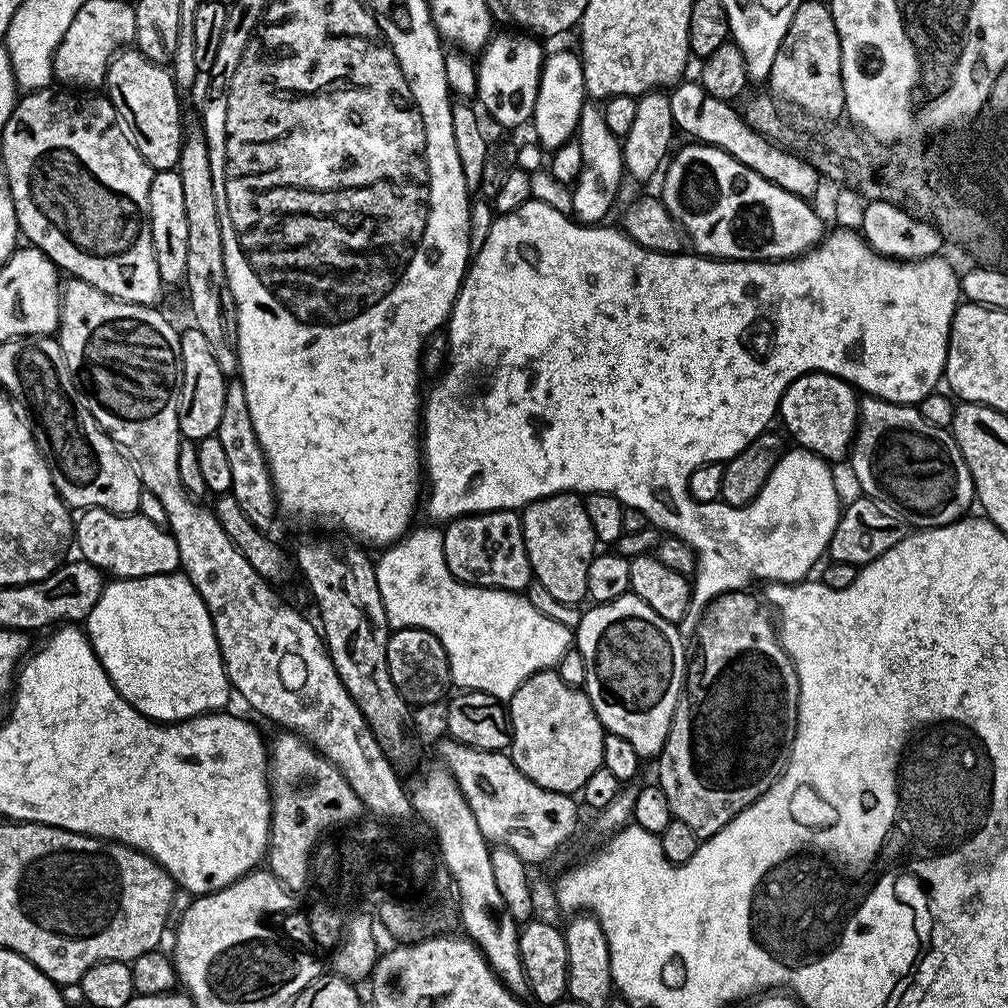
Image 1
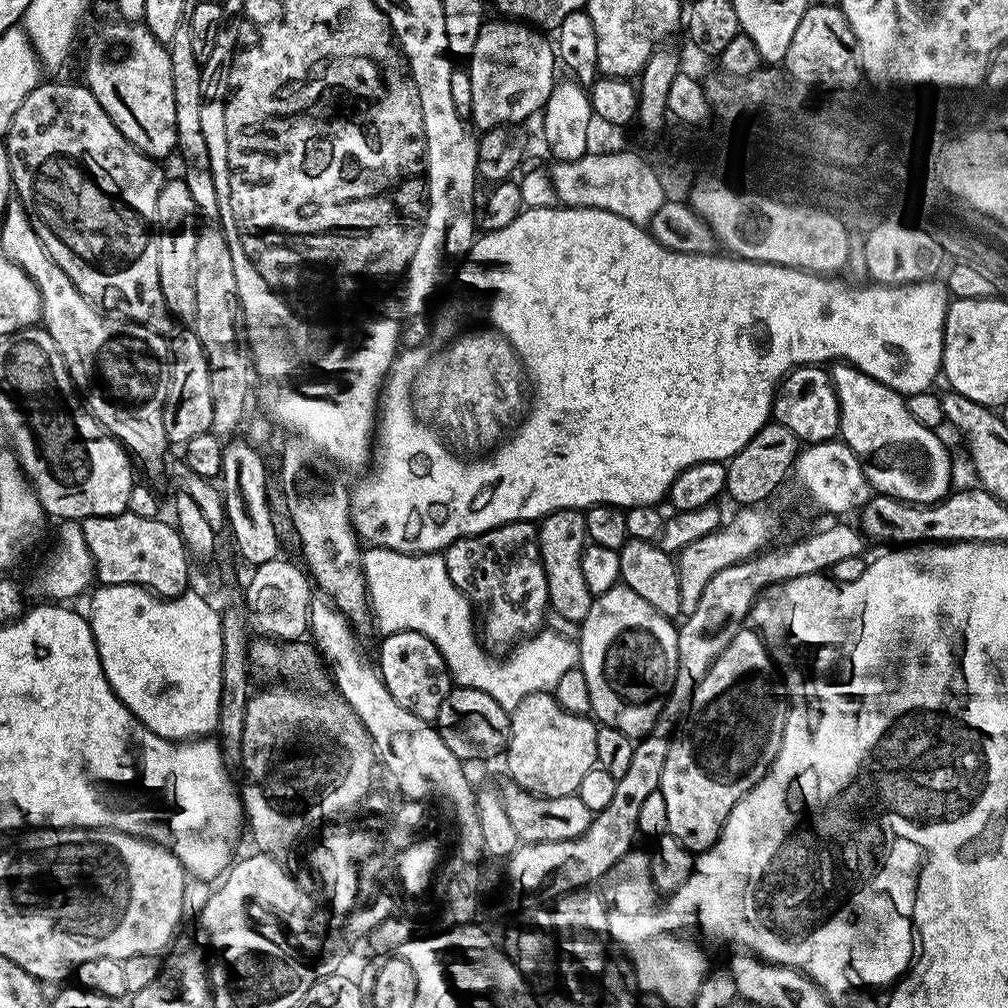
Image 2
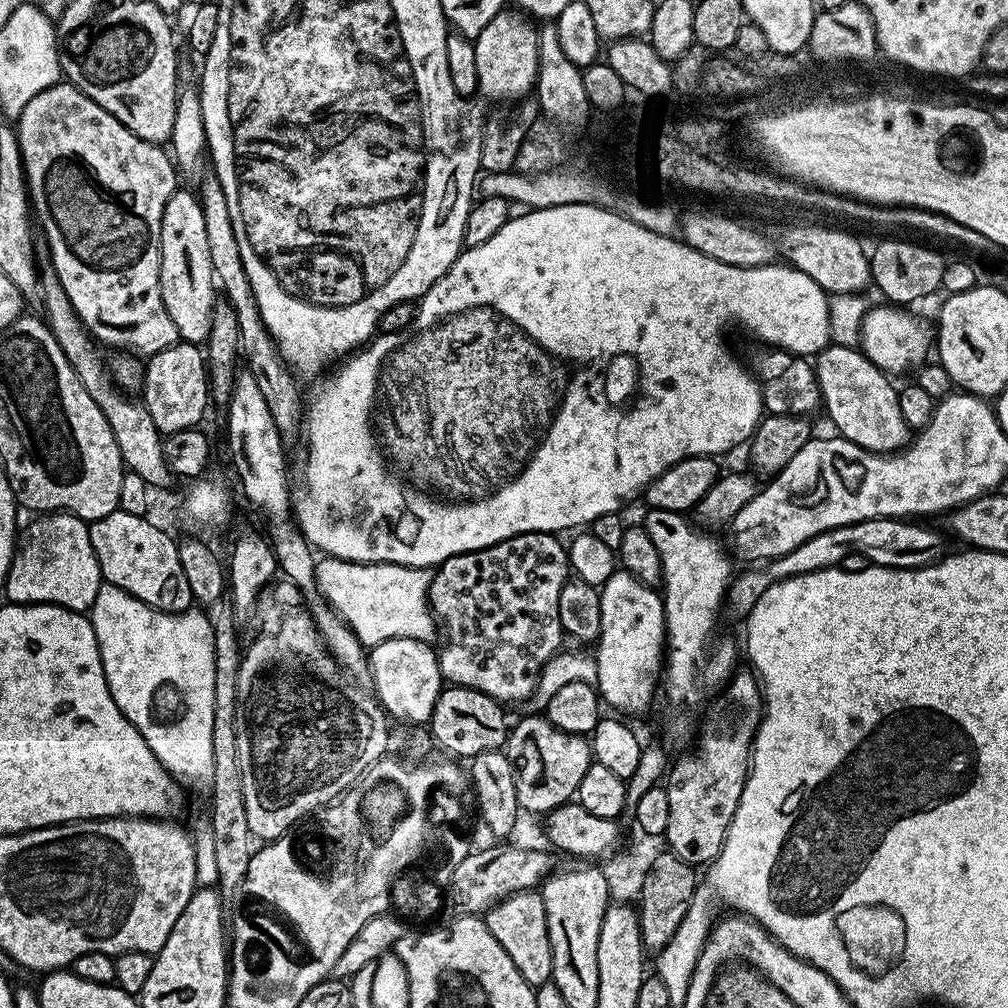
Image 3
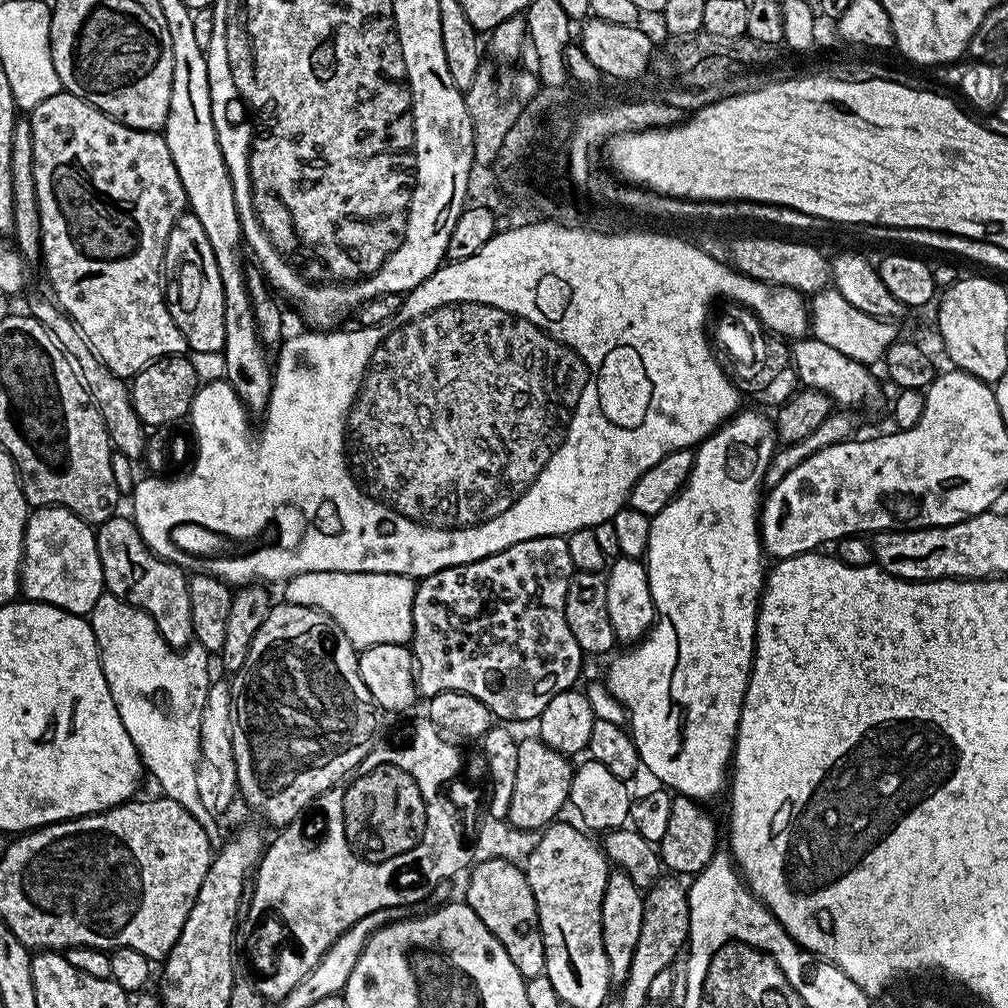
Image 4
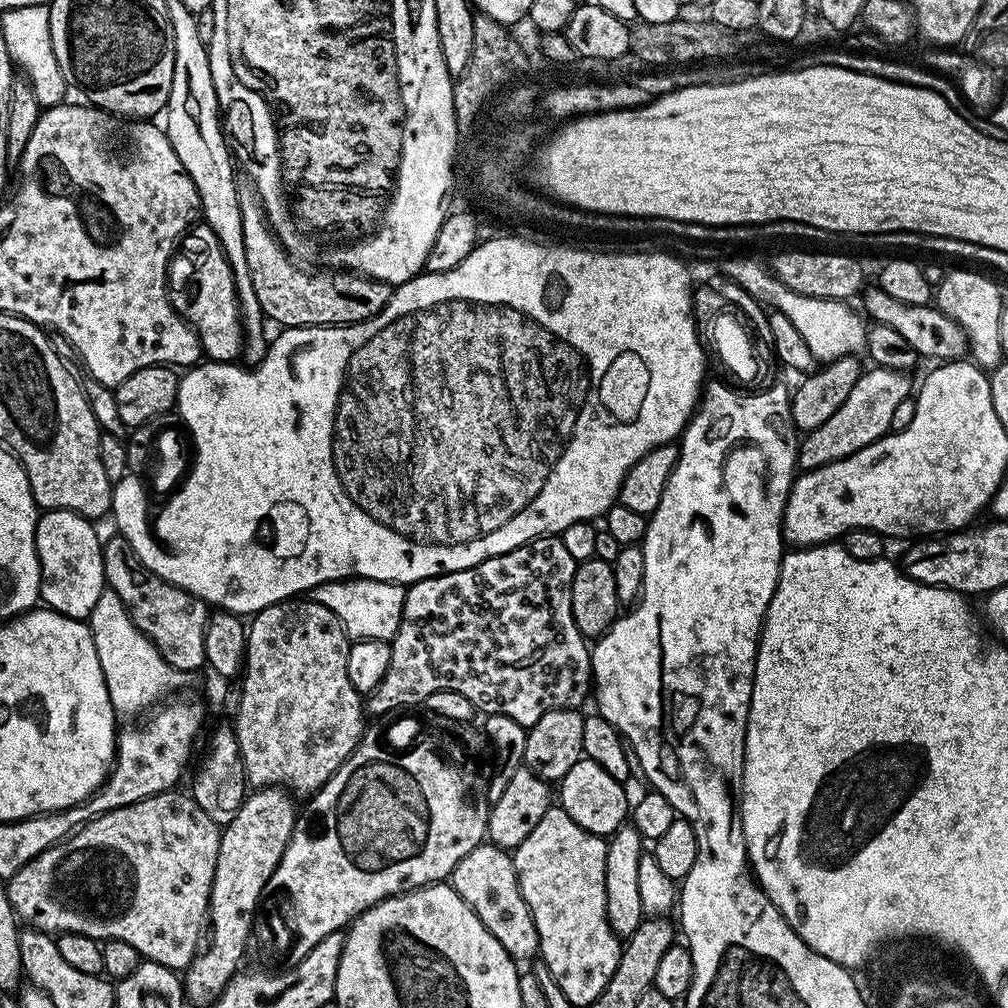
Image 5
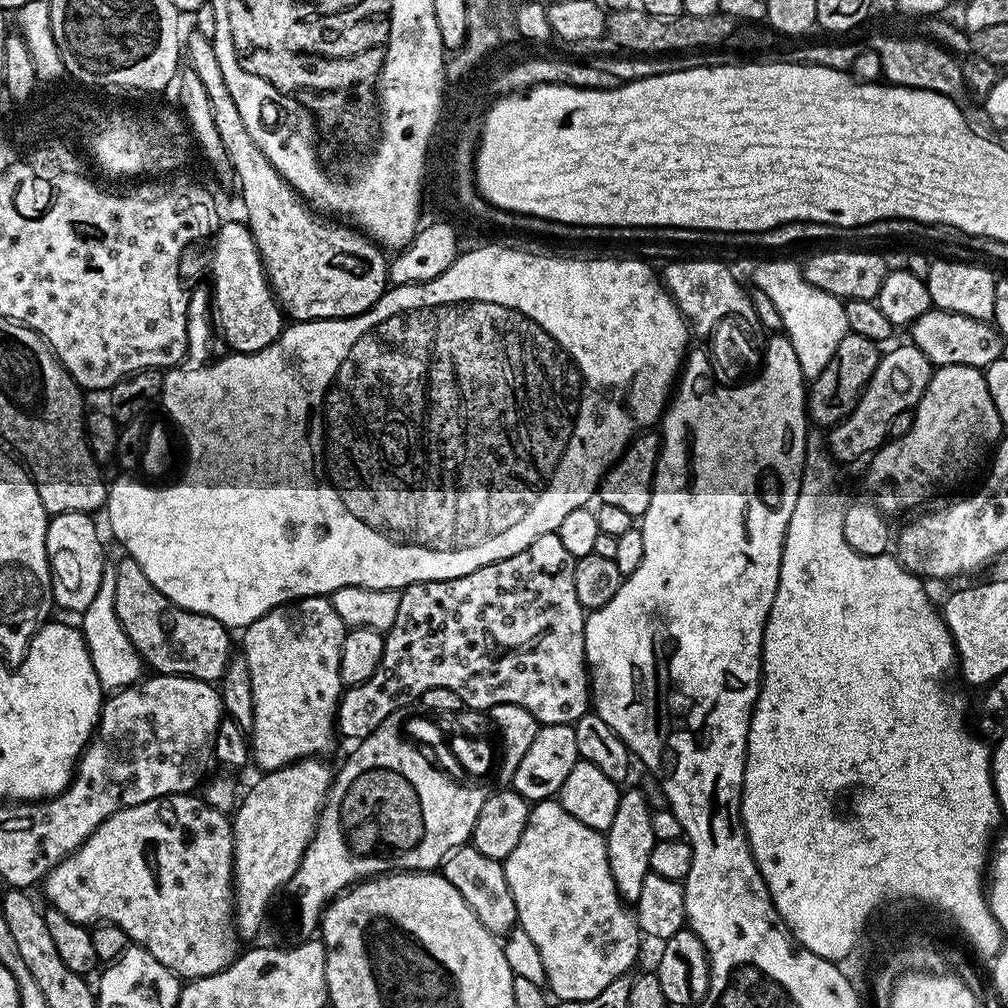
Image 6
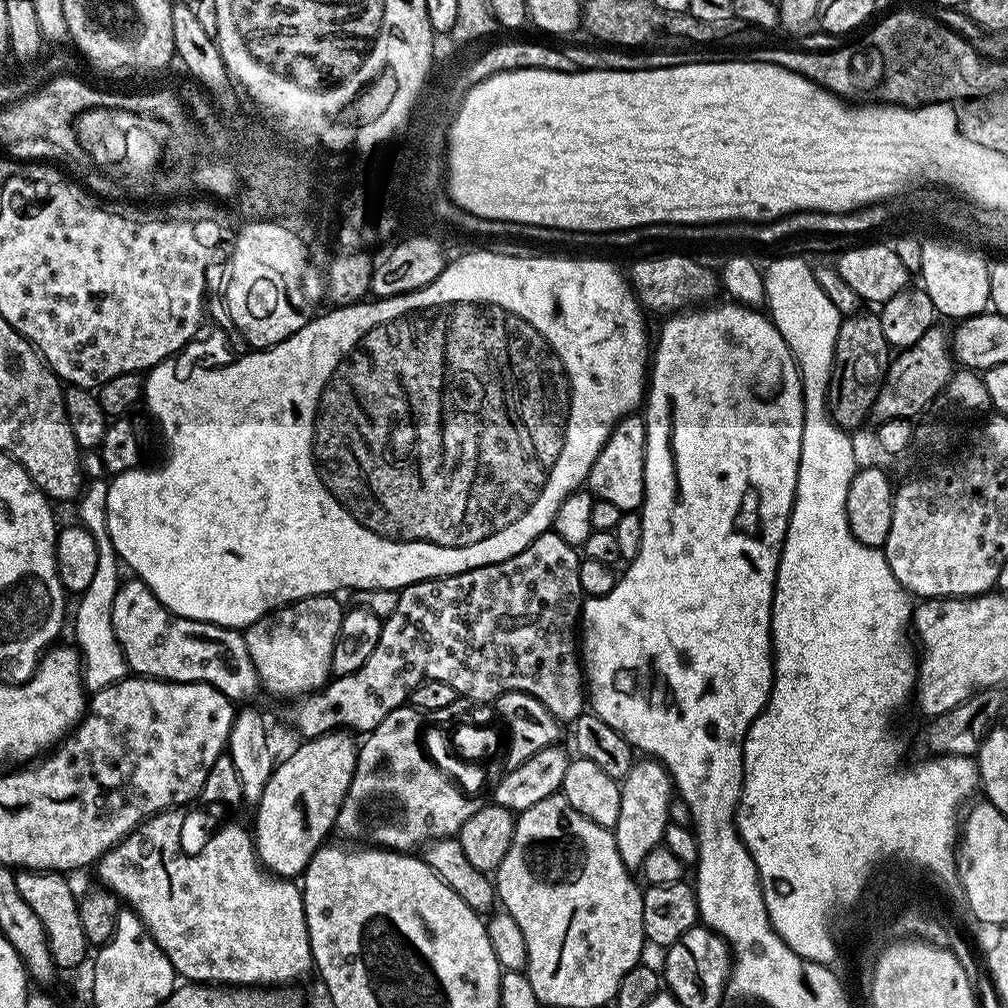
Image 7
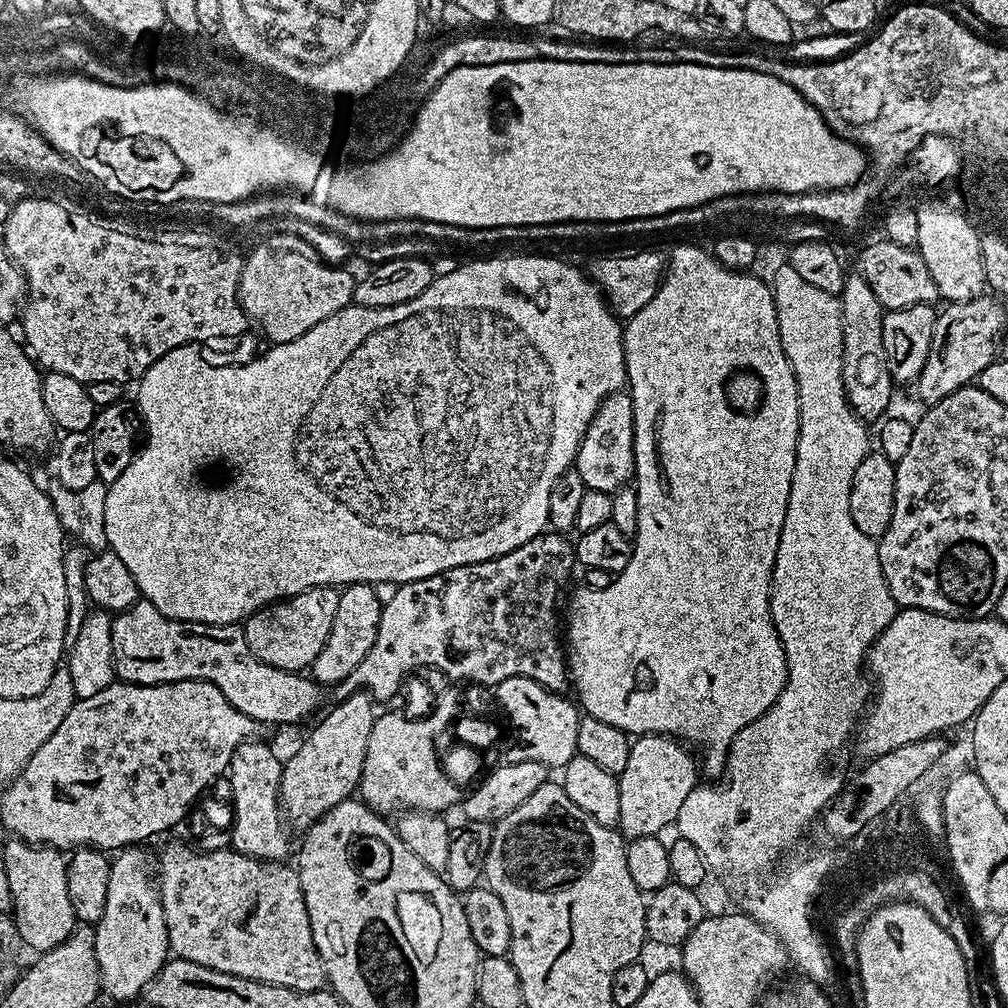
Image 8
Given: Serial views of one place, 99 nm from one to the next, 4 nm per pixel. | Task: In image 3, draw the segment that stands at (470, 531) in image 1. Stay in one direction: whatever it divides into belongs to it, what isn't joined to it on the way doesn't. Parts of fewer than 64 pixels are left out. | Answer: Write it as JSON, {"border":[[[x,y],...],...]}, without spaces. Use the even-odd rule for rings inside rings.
{"border":[[[523,532],[489,548],[446,558],[432,572],[428,602],[438,618],[442,640],[444,636],[444,645],[438,648],[440,675],[449,685],[473,688],[504,706],[535,697],[540,672],[561,651],[566,635],[558,618],[558,597],[570,569],[567,547],[556,540],[550,532]]]}

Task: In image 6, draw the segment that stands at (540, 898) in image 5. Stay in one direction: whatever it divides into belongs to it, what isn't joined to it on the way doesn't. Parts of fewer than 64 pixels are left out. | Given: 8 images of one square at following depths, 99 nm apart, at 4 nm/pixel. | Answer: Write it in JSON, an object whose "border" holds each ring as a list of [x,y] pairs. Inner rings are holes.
{"border":[[[555,799],[542,800],[531,805],[526,830],[522,830],[522,838],[518,838],[518,846],[514,846],[514,850],[510,850],[510,854],[502,863],[506,874],[506,882],[510,886],[510,894],[514,894],[518,926],[522,930],[526,930],[526,934],[530,934],[534,946],[538,946],[538,954],[542,954],[542,966],[546,970],[546,978],[548,979],[547,987],[550,992],[552,988],[553,993],[551,992],[551,995],[553,997],[556,995],[555,999],[557,1001],[589,1000],[598,994],[602,994],[602,990],[606,990],[606,986],[610,986],[610,982],[614,982],[614,978],[631,973],[632,963],[635,962],[636,955],[640,952],[642,933],[636,925],[635,915],[630,911],[629,905],[620,899],[616,883],[610,874],[608,846],[601,833],[595,832],[594,829],[582,822],[578,822],[578,818],[566,814],[566,810]]]}

